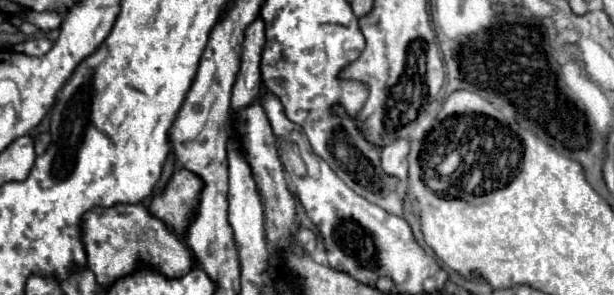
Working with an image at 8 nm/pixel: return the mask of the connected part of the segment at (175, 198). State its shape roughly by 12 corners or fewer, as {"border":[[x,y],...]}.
{"border":[[177,169],[149,213],[181,241],[197,213],[201,177]]}

